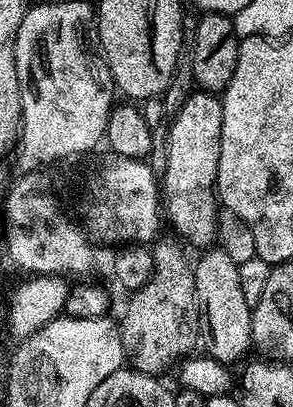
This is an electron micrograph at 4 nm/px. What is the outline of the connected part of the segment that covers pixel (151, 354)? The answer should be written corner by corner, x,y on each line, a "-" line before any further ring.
168,241
153,246
154,274
143,289
133,290
129,294
130,302
126,305
126,318
121,318
122,345
126,348
129,364
142,373
161,374
165,365
178,363
191,352
193,345
200,341
200,326
198,324
198,304
196,303
196,283
191,258
186,258
187,250
181,244
173,245

